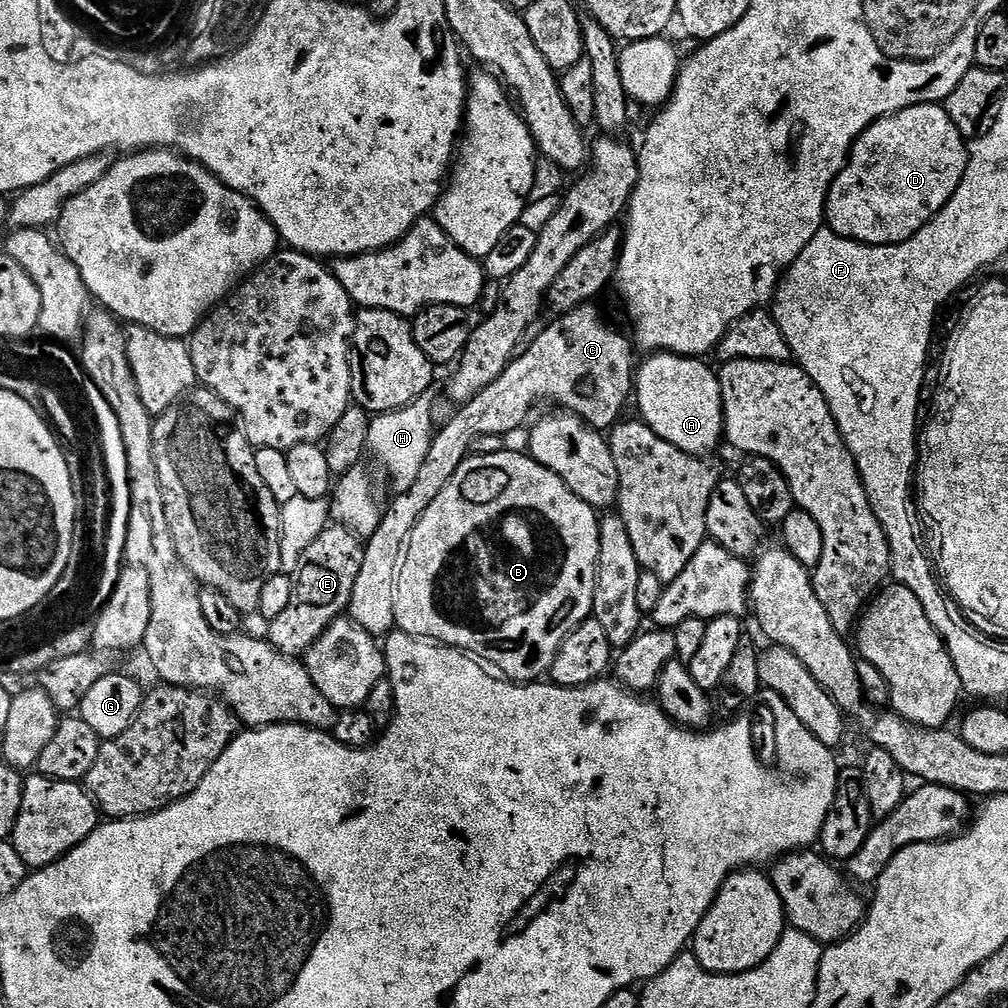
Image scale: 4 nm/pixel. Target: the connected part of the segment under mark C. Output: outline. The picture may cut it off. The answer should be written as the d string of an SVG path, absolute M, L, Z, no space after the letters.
M595 303L583 304L574 310L557 315L556 321L545 332L531 337L532 345L530 345L530 340L527 347L509 362L506 370L502 370L502 374L497 380L490 382L490 386L486 386L486 390L482 390L477 396L467 400L465 404L459 405L455 409L456 413L441 428L439 425L438 431L430 442L430 450L426 453L426 462L422 462L422 470L418 470L418 478L414 478L412 485L399 493L400 497L389 508L387 505L386 511L381 515L378 530L374 530L374 534L367 537L364 544L362 570L358 574L358 582L354 582L354 590L346 612L354 622L358 622L358 626L366 629L371 636L384 638L396 628L394 598L398 590L400 567L404 565L404 553L408 546L408 540L412 537L414 526L418 526L426 506L430 506L430 502L434 502L434 498L438 498L438 494L442 494L442 490L446 490L446 486L450 482L450 478L454 478L458 466L462 466L462 462L468 459L472 452L472 443L475 440L486 434L511 437L511 432L516 432L524 423L526 423L525 425L529 423L528 415L531 414L532 407L539 400L553 400L554 403L560 404L556 406L571 412L574 416L581 416L590 427L597 431L609 431L621 419L623 415L621 412L627 400L629 403L634 392L636 361L634 362L633 354L636 354L636 348L631 337L629 335L627 337L604 321L601 312L596 307Z

